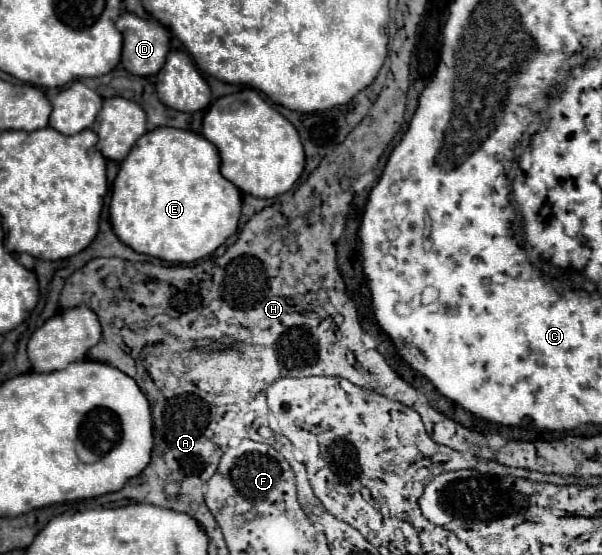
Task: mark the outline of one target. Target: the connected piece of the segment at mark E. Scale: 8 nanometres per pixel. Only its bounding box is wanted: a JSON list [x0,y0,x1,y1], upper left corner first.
[110,128,240,264]

